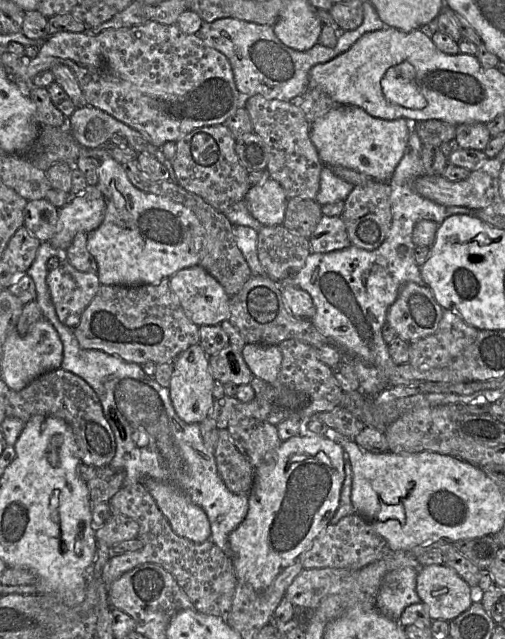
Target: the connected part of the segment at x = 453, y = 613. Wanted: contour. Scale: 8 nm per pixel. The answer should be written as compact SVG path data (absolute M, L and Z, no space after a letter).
M445 564L419 568L416 592L432 620L449 622L472 604L471 587Z

